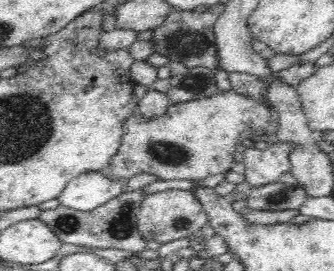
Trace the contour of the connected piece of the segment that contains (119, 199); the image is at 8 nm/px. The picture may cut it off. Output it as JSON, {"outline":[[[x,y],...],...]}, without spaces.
{"outline":[[[143,189],[132,190],[117,195],[93,210],[81,211],[60,204],[55,209],[41,211],[38,217],[57,234],[61,244],[75,244],[87,248],[118,248],[135,254],[148,254],[147,241],[136,229],[136,216],[145,197]]]}

